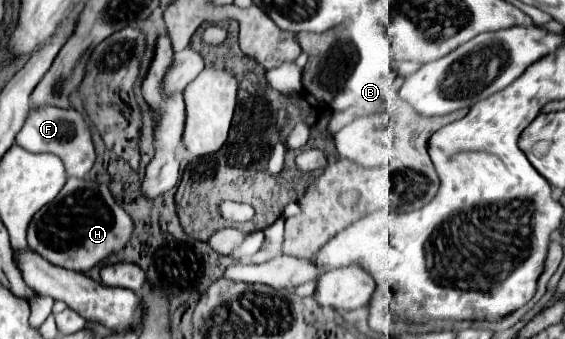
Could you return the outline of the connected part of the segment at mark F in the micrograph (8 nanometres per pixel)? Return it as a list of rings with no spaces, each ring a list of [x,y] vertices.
[[[40,106],[40,108],[30,108],[28,118],[18,134],[18,144],[24,146],[30,152],[52,152],[58,158],[62,158],[68,176],[84,178],[92,164],[94,164],[94,142],[92,142],[92,132],[86,122],[86,116],[78,110],[62,110],[56,106]]]

